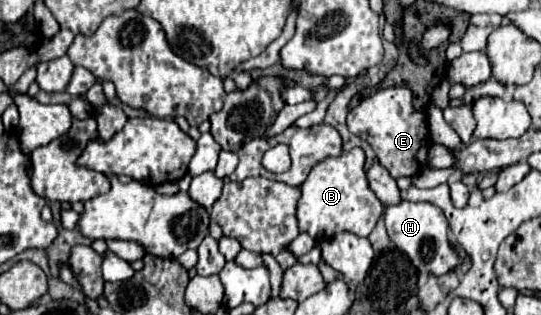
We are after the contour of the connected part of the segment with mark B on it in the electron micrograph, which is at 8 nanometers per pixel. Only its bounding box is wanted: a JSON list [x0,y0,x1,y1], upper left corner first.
[297,148,383,242]

